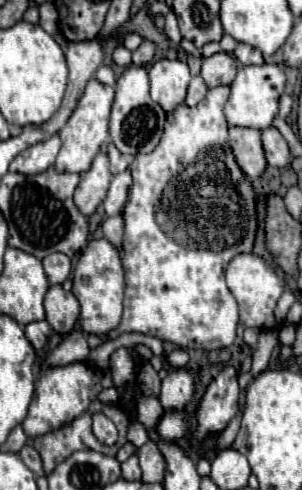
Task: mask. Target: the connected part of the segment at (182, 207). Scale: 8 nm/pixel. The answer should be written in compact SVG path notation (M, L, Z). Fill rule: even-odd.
M215 87L209 89L207 97L199 105L179 105L169 111L165 133L159 145L149 155L137 155L131 163L133 185L123 209L125 309L119 327L107 333L107 339L115 339L121 333L135 331L171 341L185 350L207 351L227 347L235 341L239 309L235 297L231 295L227 285L223 285L223 273L227 263L237 253L251 251L257 235L257 217L251 181L243 175L227 145L227 121L223 115L227 97L229 87Z

